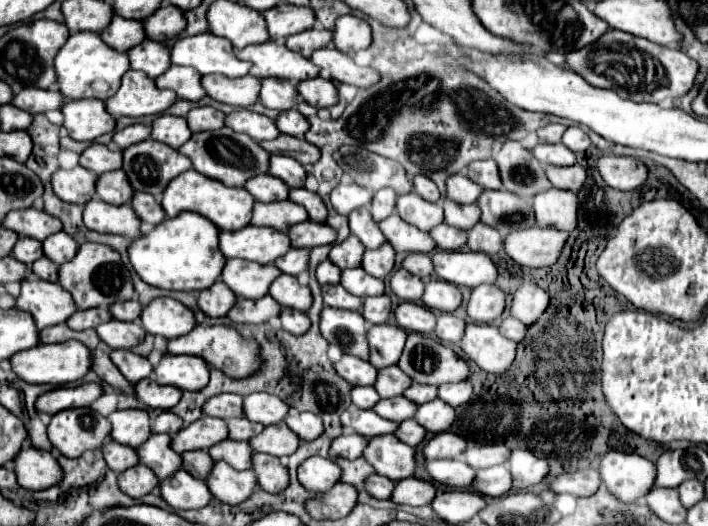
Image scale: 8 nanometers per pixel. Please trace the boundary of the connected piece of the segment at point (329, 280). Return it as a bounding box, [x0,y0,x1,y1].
[317,260,341,284]

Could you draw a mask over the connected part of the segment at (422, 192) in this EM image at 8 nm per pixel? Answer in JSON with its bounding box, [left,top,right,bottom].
[413,176,441,202]

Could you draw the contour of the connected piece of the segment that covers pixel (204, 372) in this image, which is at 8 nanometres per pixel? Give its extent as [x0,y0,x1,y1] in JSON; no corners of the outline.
[155,354,209,390]

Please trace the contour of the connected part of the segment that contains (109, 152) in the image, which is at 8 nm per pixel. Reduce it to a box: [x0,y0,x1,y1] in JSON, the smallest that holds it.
[79,144,123,174]

